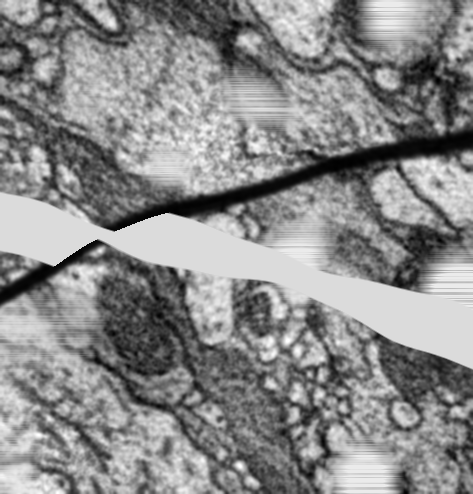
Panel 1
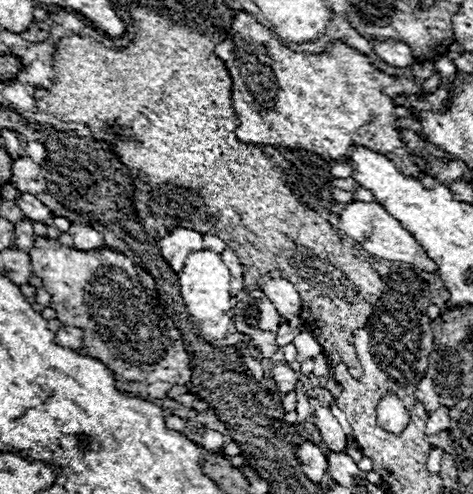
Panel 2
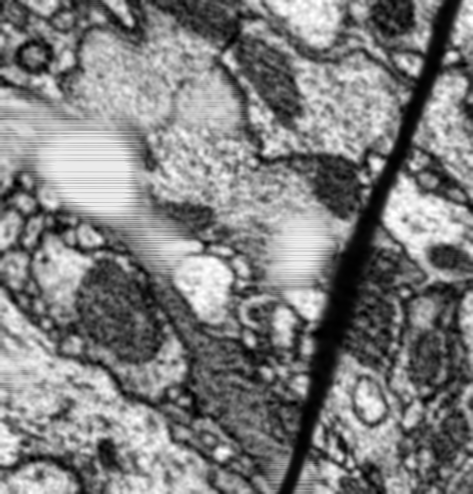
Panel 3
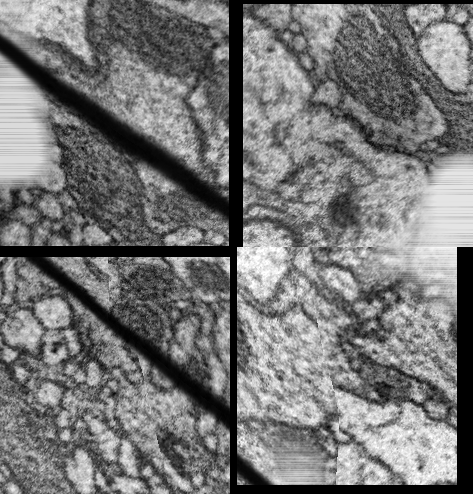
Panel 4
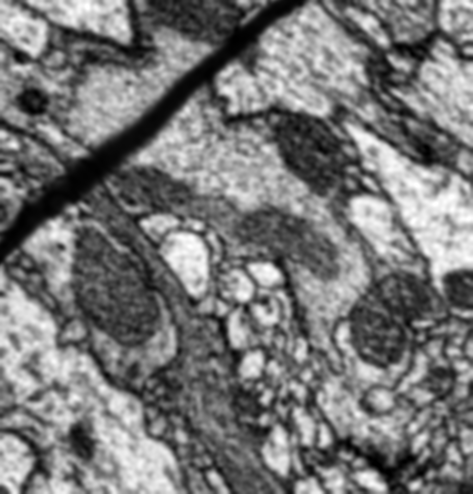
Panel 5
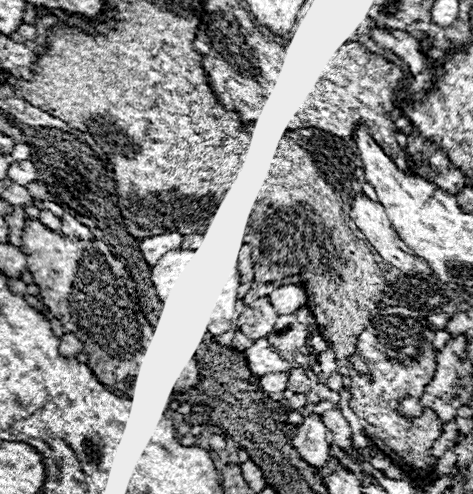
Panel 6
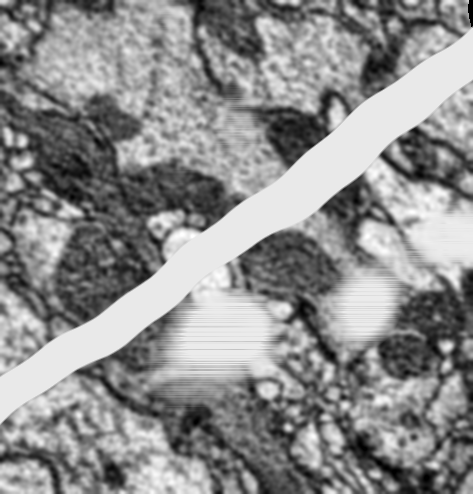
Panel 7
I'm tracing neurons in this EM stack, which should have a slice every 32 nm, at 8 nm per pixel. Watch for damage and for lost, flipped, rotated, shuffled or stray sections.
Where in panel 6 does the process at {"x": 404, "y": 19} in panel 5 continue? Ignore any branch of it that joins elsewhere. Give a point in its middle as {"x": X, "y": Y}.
{"x": 404, "y": 1}

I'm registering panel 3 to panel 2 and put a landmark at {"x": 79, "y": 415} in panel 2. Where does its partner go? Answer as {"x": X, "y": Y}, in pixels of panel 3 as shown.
{"x": 98, "y": 423}

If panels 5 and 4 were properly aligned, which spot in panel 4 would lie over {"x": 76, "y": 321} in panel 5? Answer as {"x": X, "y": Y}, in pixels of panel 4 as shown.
{"x": 329, "y": 86}

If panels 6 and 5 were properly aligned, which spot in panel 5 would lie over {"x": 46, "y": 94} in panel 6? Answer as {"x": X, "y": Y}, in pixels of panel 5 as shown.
{"x": 80, "y": 122}

